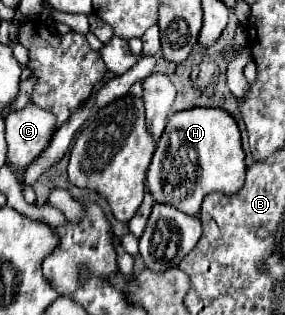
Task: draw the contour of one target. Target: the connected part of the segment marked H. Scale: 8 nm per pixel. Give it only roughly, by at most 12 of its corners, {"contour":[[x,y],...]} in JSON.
{"contour":[[194,107],[168,119],[146,185],[198,215],[234,195],[246,163],[236,121]]}

